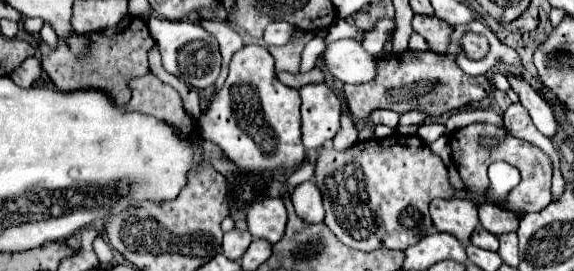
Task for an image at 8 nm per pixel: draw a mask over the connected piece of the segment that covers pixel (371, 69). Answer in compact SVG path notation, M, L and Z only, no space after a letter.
M339 39L327 45L325 65L327 69L343 83L361 85L373 81L377 75L377 65L389 53L381 51L377 55L369 55L361 43L355 39Z

